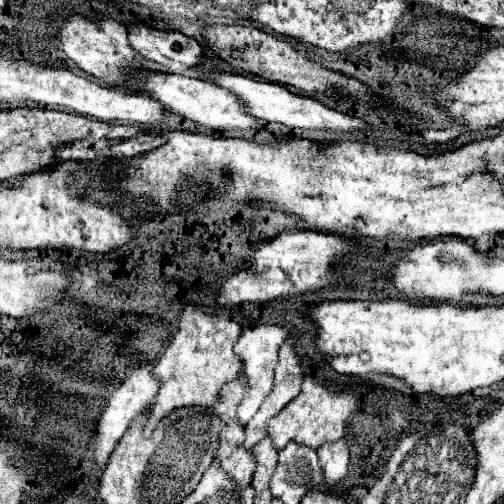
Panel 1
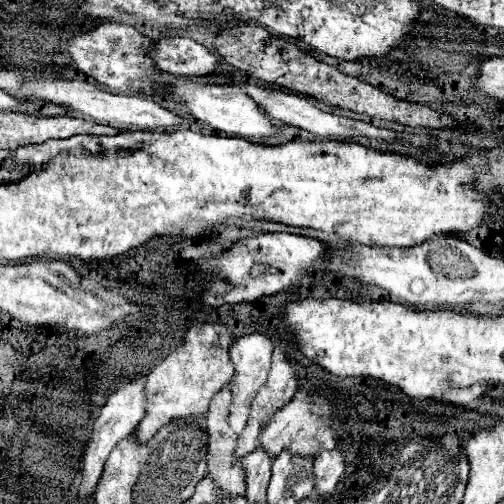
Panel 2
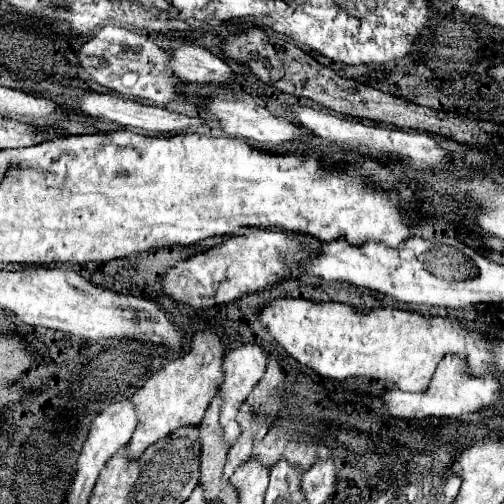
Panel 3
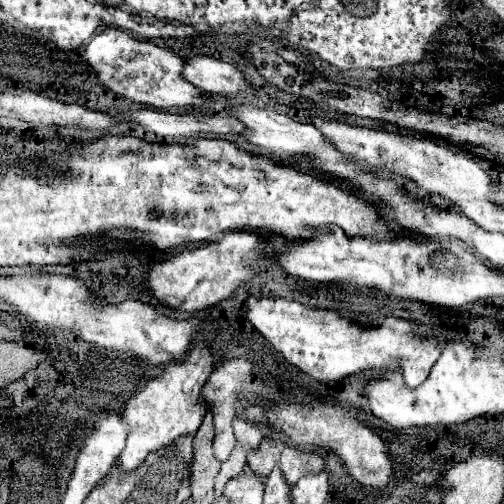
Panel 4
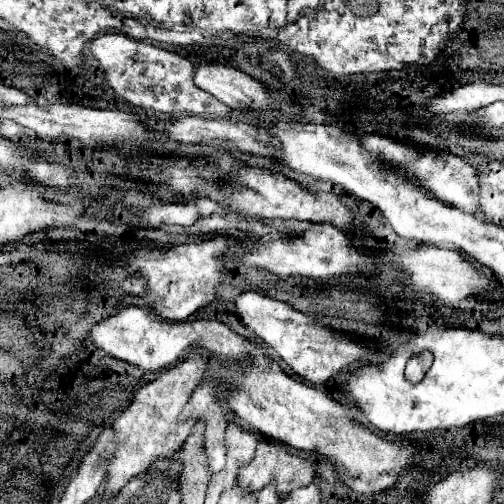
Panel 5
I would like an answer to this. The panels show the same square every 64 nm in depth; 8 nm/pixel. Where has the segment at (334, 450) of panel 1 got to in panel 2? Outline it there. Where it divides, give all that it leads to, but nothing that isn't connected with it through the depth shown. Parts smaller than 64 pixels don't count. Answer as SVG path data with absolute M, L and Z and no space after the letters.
M334 448L334 450L326 450L326 452L318 452L316 462L314 462L316 494L318 496L330 494L336 488L344 470L346 470L346 462L344 462L342 450Z

